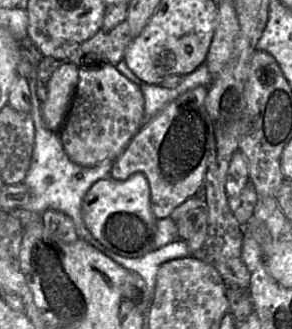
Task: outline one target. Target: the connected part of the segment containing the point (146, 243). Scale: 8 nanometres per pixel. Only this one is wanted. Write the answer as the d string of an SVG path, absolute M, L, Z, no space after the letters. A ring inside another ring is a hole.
M135 173L125 181L107 176L95 182L84 196L82 218L92 236L116 254L135 258L154 249L158 219L151 211L149 184L142 173Z

